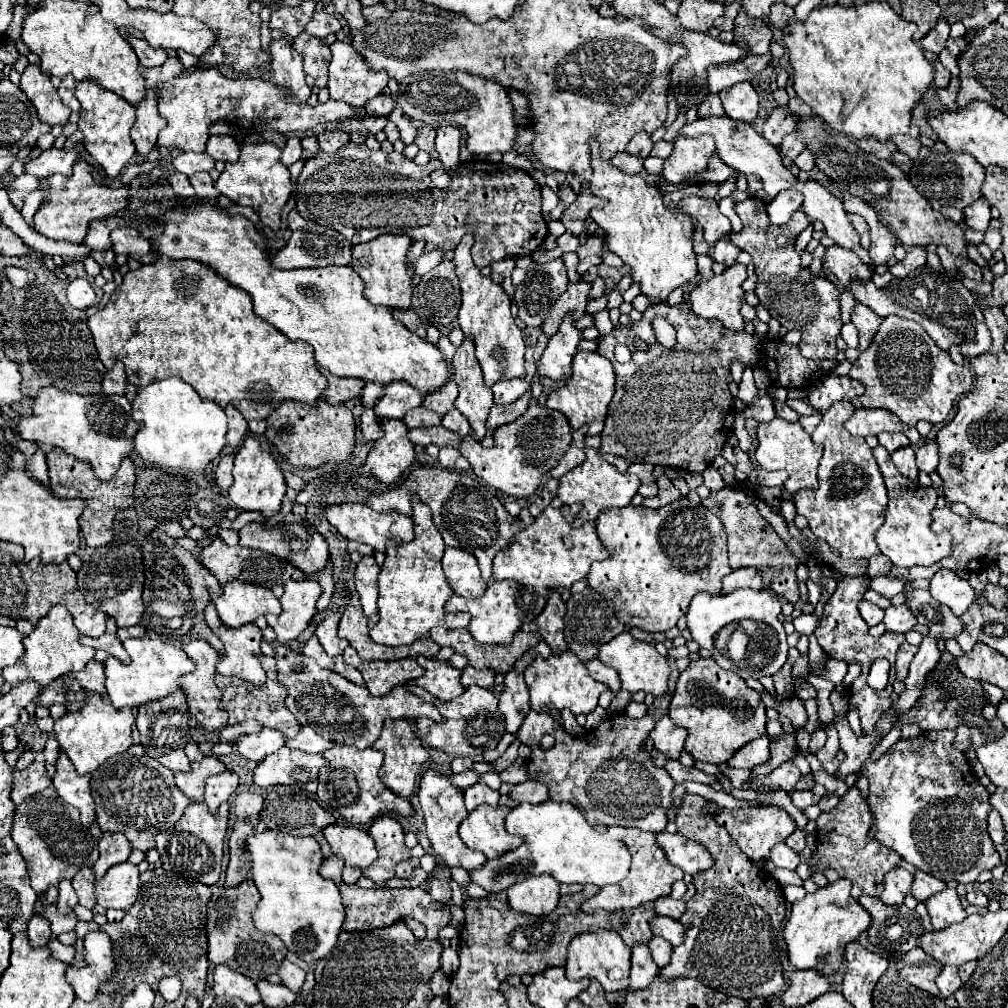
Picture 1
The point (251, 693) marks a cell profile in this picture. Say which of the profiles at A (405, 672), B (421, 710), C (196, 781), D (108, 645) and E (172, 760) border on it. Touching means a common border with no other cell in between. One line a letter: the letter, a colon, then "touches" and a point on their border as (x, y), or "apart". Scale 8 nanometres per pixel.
A: apart
B: touches (285, 703)
C: apart
D: apart
E: apart

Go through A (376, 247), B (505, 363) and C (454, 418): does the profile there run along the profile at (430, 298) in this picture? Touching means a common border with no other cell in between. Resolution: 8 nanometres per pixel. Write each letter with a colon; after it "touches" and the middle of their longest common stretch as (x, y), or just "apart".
A: touches (411, 298)
B: touches (459, 288)
C: apart

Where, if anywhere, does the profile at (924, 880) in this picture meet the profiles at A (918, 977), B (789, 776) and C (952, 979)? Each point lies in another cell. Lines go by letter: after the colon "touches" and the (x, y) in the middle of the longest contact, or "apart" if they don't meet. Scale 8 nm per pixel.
A: apart
B: apart
C: apart

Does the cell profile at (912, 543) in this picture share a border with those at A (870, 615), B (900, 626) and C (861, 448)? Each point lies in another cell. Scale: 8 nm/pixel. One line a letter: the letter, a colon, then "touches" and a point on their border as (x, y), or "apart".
A: apart
B: apart
C: touches (887, 496)

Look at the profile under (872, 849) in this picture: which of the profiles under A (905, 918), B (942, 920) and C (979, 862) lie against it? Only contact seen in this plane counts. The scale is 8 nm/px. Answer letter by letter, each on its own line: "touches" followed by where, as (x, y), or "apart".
A: touches (868, 894)
B: apart
C: touches (887, 846)

